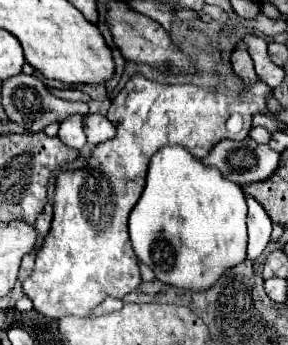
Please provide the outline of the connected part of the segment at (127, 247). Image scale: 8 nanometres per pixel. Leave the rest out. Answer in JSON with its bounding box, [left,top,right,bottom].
[22,31,270,319]

